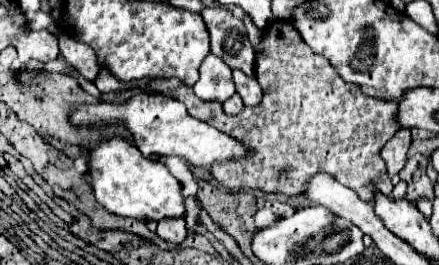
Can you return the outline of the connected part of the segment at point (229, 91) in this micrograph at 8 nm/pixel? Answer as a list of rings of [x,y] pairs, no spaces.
[[[208,56],[200,66],[200,80],[194,84],[194,94],[206,102],[226,102],[236,92],[232,82],[232,70],[216,56]]]

